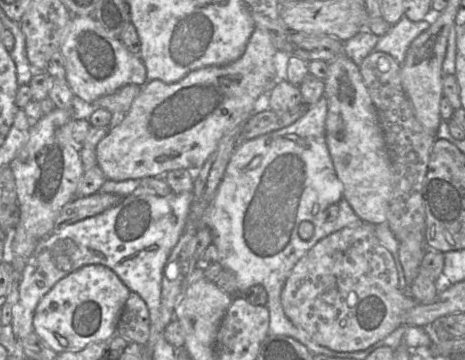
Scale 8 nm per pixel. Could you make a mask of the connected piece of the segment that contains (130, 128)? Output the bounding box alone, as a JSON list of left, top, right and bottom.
[95,28,277,181]

